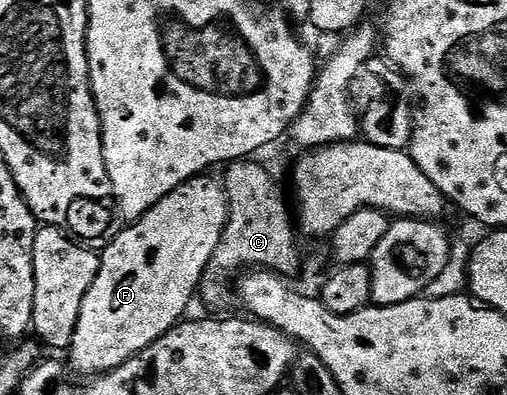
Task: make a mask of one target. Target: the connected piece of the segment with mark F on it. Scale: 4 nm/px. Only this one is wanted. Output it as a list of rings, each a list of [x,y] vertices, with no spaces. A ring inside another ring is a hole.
[[[195,177],[189,179],[186,183],[181,183],[176,189],[172,189],[172,193],[168,193],[156,205],[152,205],[152,209],[148,209],[140,218],[133,220],[132,225],[126,225],[126,228],[124,228],[122,232],[119,230],[117,234],[105,244],[105,246],[107,245],[106,248],[101,248],[96,281],[92,281],[92,289],[88,289],[88,293],[84,297],[84,305],[80,305],[80,317],[68,348],[68,354],[70,354],[68,363],[75,372],[83,371],[83,376],[93,377],[96,375],[104,375],[108,371],[115,371],[120,365],[127,363],[133,355],[139,355],[145,347],[155,343],[165,331],[169,331],[171,327],[175,326],[175,324],[185,316],[182,314],[185,313],[186,306],[190,303],[190,298],[196,295],[196,292],[201,288],[202,274],[205,273],[206,266],[208,266],[210,259],[216,253],[216,245],[220,245],[222,234],[226,228],[228,215],[225,186],[223,186],[219,180],[217,183],[214,179],[206,178],[210,177]]]

